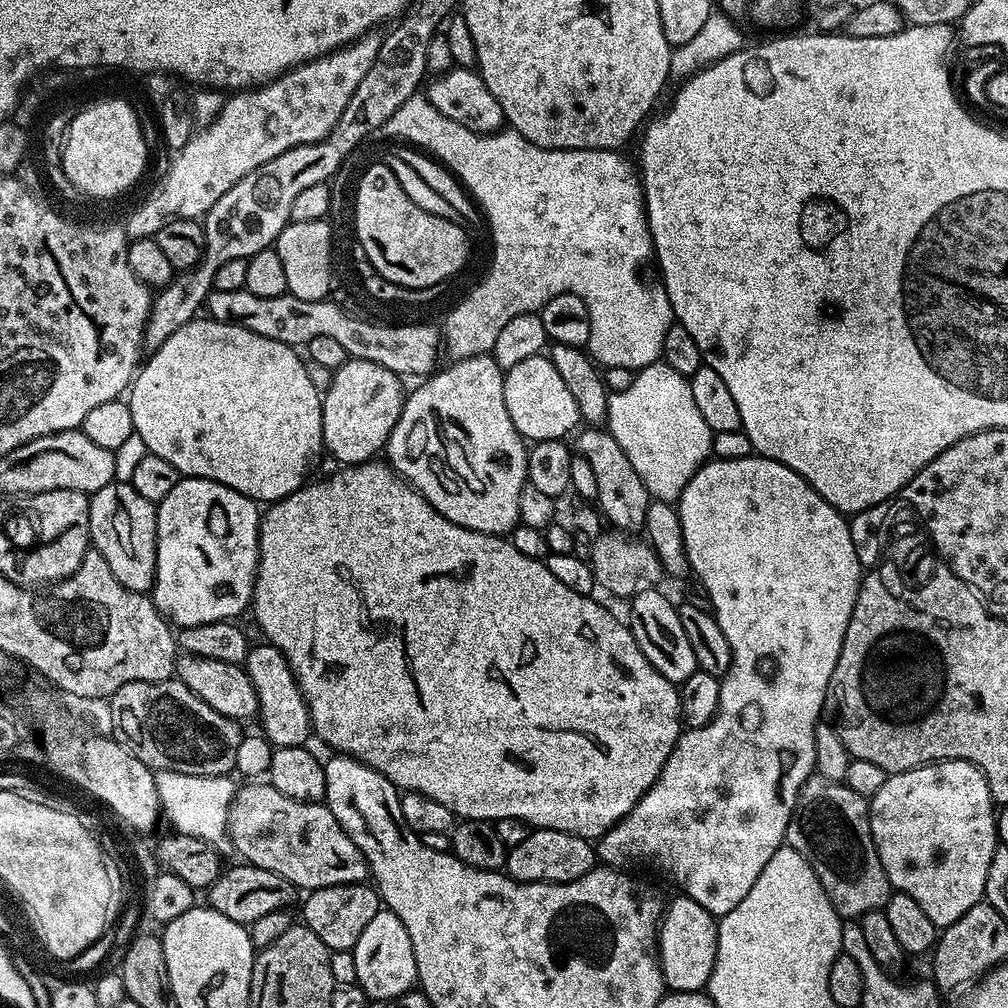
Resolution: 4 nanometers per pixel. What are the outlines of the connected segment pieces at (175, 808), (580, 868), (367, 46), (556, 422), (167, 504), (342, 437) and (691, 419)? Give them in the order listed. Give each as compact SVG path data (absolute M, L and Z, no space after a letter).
M156 772L155 778L163 815L168 815L169 822L176 827L179 835L192 836L208 846L218 845L223 836L225 839L230 824L230 809L238 792L237 785L232 785L231 775L191 776L177 772Z
M553 828L529 831L525 840L511 845L506 852L507 875L525 884L568 884L585 876L597 864L596 849L585 837Z
M367 30L351 43L336 47L324 56L297 64L295 68L290 68L251 90L240 90L229 95L232 97L225 104L223 101L219 105L210 123L204 129L200 128L189 143L172 156L172 165L169 166L164 181L129 214L127 235L132 240L155 237L156 231L166 226L170 220L196 220L203 217L214 206L214 202L218 202L218 198L222 198L222 194L226 194L230 186L246 178L250 170L258 170L258 166L270 162L270 158L278 158L278 154L294 146L314 144L325 139L331 128L342 118L342 110L346 110L346 102L350 102L354 90L358 90L362 78L366 78L366 74L374 66L382 39L381 33L376 32L378 31Z
M547 355L531 356L518 362L518 366L507 369L504 372L504 393L510 422L514 422L525 441L564 440L567 432L575 433L576 423L581 423L578 402L567 390Z
M197 476L181 478L156 504L156 574L152 581L151 598L156 609L165 620L180 628L189 628L190 626L202 626L210 622L226 620L229 622L237 619L239 612L248 612L252 602L252 591L256 589L256 569L260 566L260 518L262 515L257 501L251 500L248 496L238 494L238 490L230 490L230 486L219 484L213 480L203 480Z
M350 358L341 368L335 369L328 389L322 394L322 430L324 431L324 447L327 455L341 460L344 466L369 463L376 455L385 451L390 434L404 409L406 388L403 388L401 377L396 373L386 370L380 364L369 360Z
M663 362L647 364L633 375L627 390L611 393L608 397L606 417L607 431L622 446L626 458L630 458L630 466L634 466L634 474L642 478L642 486L646 486L652 500L679 501L682 490L690 478L712 456L713 433L706 426L706 418L702 418L698 406L694 402L694 390L691 379L670 365Z

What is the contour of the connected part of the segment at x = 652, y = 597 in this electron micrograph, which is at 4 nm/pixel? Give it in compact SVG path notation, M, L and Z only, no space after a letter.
M656 588L631 597L630 604L632 604L630 627L642 654L667 680L680 686L698 669L690 639L686 636L686 630L683 629L682 622L679 620L677 605L671 604Z

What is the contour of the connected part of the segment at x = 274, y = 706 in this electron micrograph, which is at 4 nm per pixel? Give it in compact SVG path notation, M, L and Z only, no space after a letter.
M260 642L249 647L246 671L260 703L258 720L264 723L262 732L268 743L276 748L299 748L307 745L309 743L307 741L308 735L311 737L314 732L312 714L308 711L308 703L304 700L304 691L300 688L300 683L296 680L296 675L292 672L291 666L288 665L288 660L271 642Z

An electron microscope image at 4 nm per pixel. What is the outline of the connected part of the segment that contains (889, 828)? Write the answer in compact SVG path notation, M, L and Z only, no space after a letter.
M942 760L897 771L885 779L882 790L870 800L875 859L879 866L884 867L889 882L893 884L891 887L914 898L914 902L922 906L926 918L930 918L940 930L958 922L970 906L985 899L986 878L998 847L998 816L995 811L992 813L994 801L984 775L980 772L972 776L972 784L968 784L968 780L940 780L944 768L956 776L956 772L964 772L966 765L968 763L964 760Z

